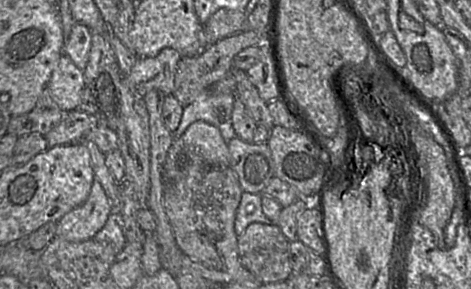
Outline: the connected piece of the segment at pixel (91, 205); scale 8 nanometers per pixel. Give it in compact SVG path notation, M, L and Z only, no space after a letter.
M95 177L86 201L57 222L55 237L74 243L92 239L106 224L112 211L112 204Z

